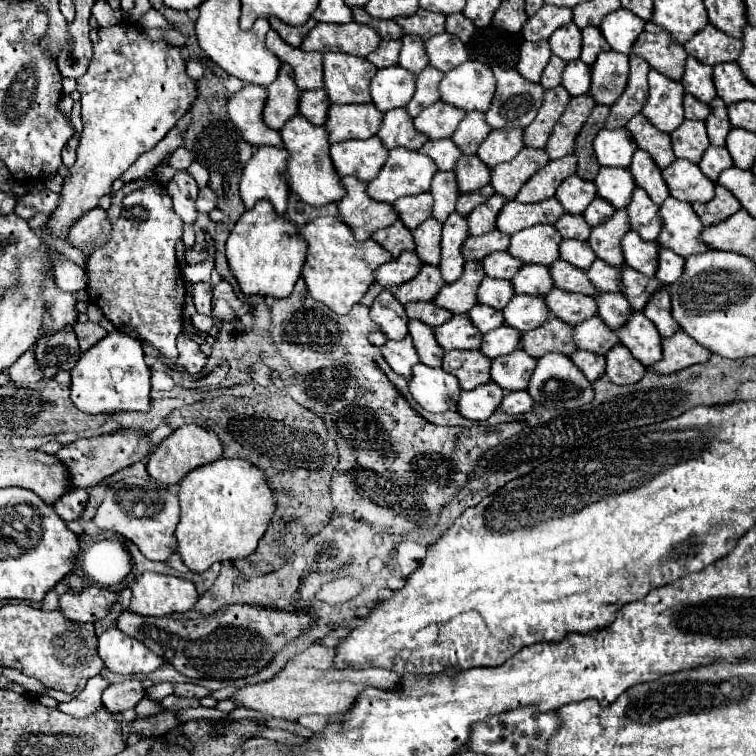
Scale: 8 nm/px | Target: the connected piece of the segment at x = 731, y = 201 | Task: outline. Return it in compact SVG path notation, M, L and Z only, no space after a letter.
M719 184L715 186L715 198L711 202L705 202L705 204L693 202L691 206L693 206L695 214L701 218L703 226L717 224L717 222L733 216L741 208L741 204L737 202L737 198L729 190L725 190L723 186L719 186Z

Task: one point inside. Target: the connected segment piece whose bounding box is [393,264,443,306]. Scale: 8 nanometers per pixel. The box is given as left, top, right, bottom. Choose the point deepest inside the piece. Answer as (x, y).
(424, 287)

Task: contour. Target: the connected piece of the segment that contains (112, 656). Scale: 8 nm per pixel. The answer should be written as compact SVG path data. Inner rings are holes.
M111 628L99 636L99 658L115 674L151 674L163 660L147 646L129 638L117 628Z

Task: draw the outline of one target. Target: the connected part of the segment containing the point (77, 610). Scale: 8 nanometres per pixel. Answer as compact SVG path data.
M89 586L81 592L65 592L59 596L59 610L71 622L95 622L107 616L111 604L115 602L115 592L107 588Z

